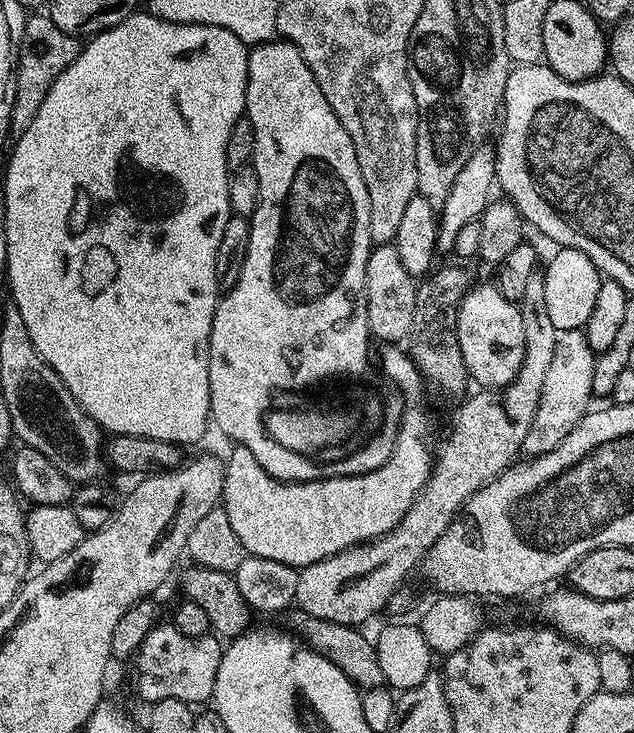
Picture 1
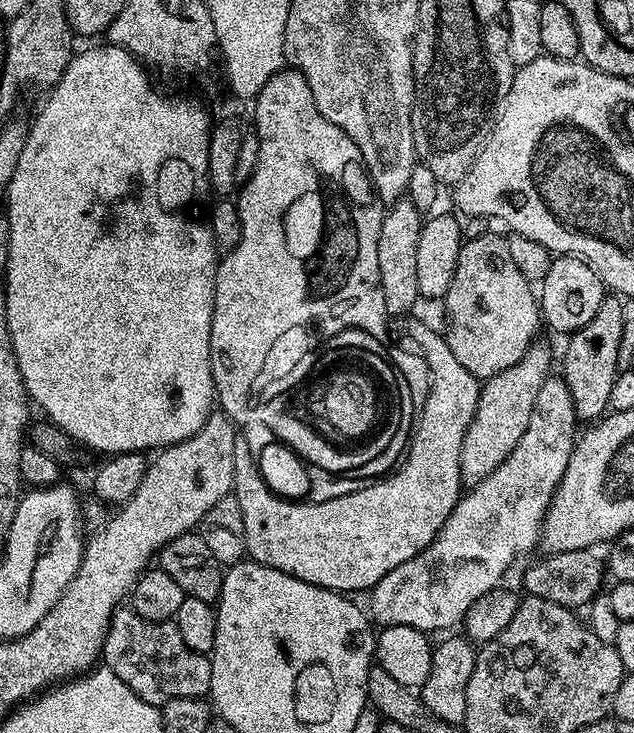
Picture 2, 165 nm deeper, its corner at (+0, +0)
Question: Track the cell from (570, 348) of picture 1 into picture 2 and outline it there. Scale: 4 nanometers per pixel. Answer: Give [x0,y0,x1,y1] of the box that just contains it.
[370,378,578,634]

